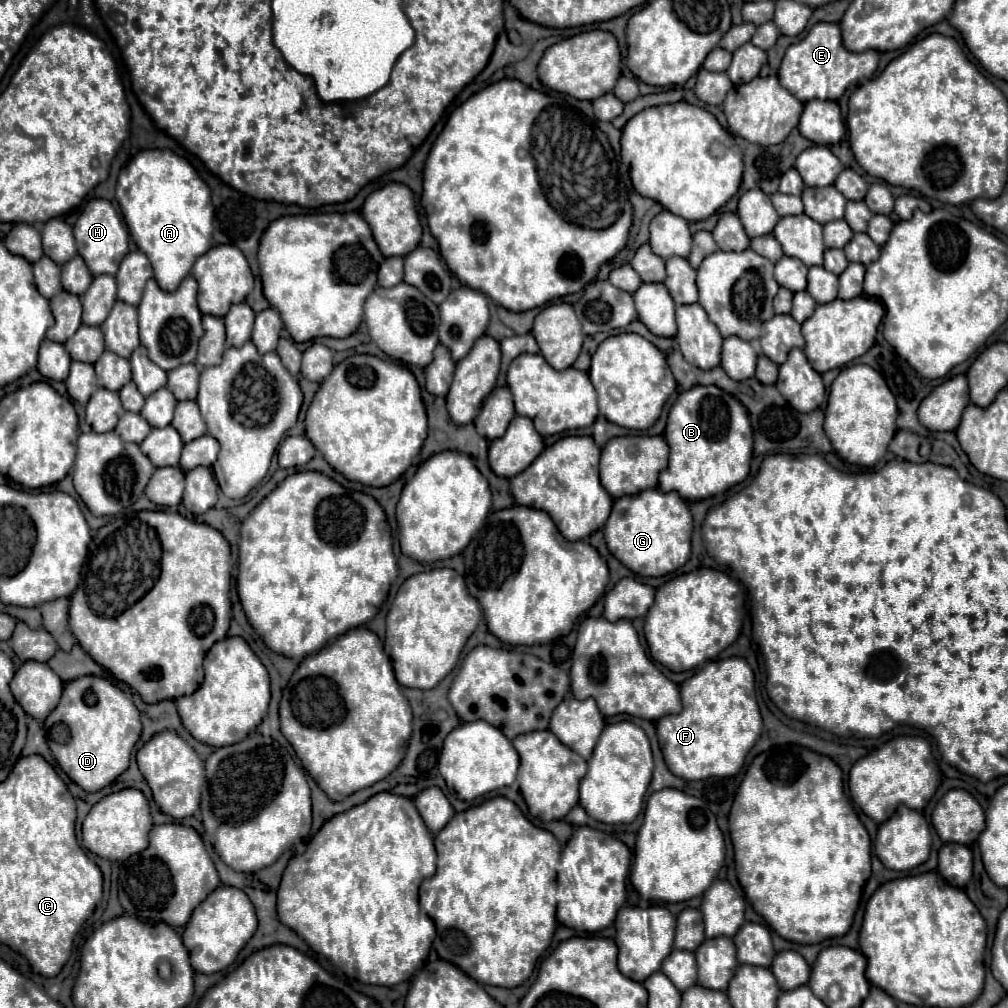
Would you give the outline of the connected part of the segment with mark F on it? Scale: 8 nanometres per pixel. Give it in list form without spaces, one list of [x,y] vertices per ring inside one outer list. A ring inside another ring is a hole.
[[[744,658],[712,660],[702,666],[692,678],[680,684],[684,710],[674,716],[664,716],[656,722],[656,732],[664,762],[674,776],[684,780],[706,780],[706,778],[730,778],[736,776],[746,760],[746,754],[762,734],[762,718],[754,694],[754,674]]]

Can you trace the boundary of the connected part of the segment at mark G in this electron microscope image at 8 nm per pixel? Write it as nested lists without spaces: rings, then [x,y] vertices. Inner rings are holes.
[[[656,488],[614,500],[612,514],[604,526],[604,538],[614,558],[634,574],[648,578],[664,576],[684,566],[690,558],[690,536],[692,514],[688,504],[678,494]]]

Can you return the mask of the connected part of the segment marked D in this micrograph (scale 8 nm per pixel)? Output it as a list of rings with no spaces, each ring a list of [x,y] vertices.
[[[82,676],[64,686],[62,700],[56,706],[56,710],[44,720],[44,726],[46,726],[46,730],[50,730],[58,722],[68,726],[68,730],[70,730],[68,740],[66,740],[66,736],[64,736],[64,740],[48,740],[48,746],[58,762],[58,766],[70,776],[70,780],[74,780],[86,792],[102,790],[104,786],[112,784],[128,768],[132,748],[138,742],[140,732],[142,732],[140,712],[134,706],[134,702],[118,686],[114,686],[110,680],[100,678],[100,676]]]

